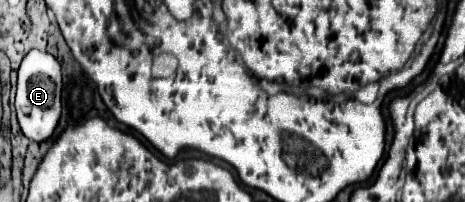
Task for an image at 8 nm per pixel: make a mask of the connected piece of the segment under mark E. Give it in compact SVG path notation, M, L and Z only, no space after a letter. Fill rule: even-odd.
M30 50L18 68L18 92L16 92L18 122L28 140L46 142L52 138L62 114L60 96L62 96L62 72L58 60L48 52Z

